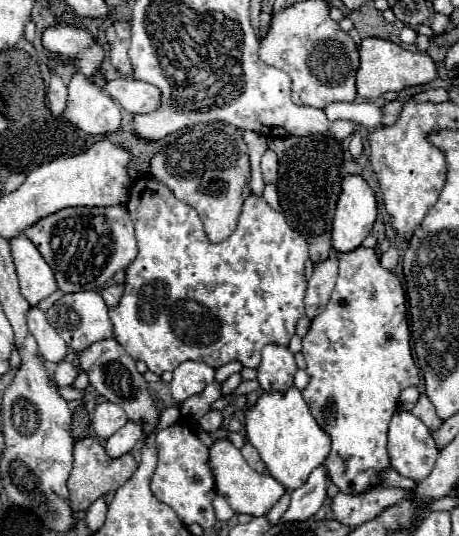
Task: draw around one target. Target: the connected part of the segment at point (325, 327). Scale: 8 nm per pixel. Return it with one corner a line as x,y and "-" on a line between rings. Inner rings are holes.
359,247
339,257
339,277
333,295
321,315
311,321
311,329
303,339
301,349
311,377
303,399
313,409
317,423
331,435
331,453
325,461
329,479
345,493
363,493
379,483
381,469
389,467
387,455
387,427
397,411
399,393
419,383
419,369
411,355
407,303
399,277
387,271
375,249

